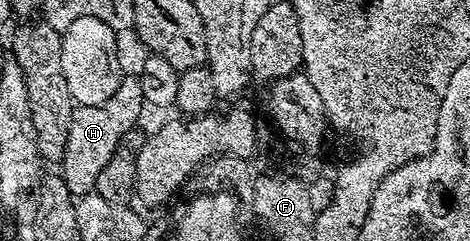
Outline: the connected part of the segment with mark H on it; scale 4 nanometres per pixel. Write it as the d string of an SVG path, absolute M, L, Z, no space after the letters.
M124 75L121 76L118 91L106 99L106 103L73 108L62 162L62 176L73 198L82 198L95 190L98 175L102 175L104 168L111 163L113 155L124 142L124 136L137 128L144 107L146 100L140 77Z

